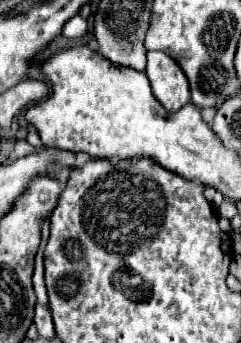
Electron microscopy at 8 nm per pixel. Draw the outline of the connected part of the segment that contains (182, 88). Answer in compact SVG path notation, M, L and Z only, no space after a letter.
M163 51L147 53L145 73L149 77L155 99L167 111L179 111L183 105L187 105L191 101L187 77L183 75L181 67Z

